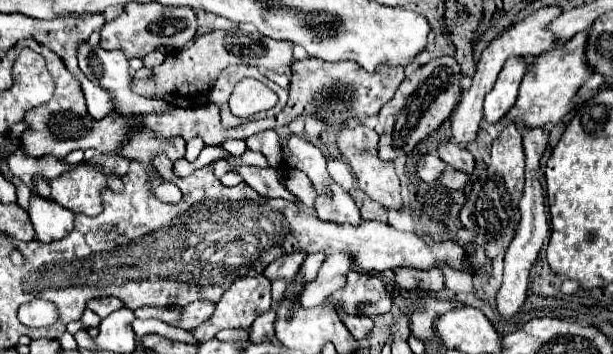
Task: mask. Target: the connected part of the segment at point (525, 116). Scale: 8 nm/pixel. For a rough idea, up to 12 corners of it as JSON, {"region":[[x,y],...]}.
{"region":[[586,35],[534,59],[504,121],[558,123],[592,75]]}

